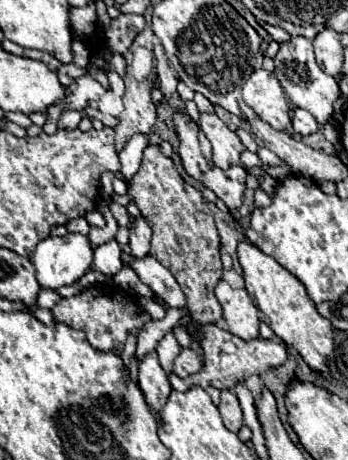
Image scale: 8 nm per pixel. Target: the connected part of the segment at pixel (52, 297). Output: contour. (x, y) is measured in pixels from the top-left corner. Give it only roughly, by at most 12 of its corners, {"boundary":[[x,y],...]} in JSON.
{"boundary":[[41,289],[37,301],[27,311],[37,307],[51,309],[61,297],[49,289]]}

